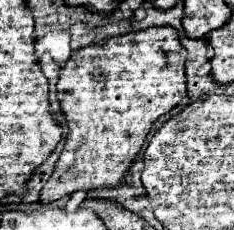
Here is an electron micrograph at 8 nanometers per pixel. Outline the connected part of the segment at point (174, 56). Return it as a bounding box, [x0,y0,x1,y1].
[39,27,185,203]

